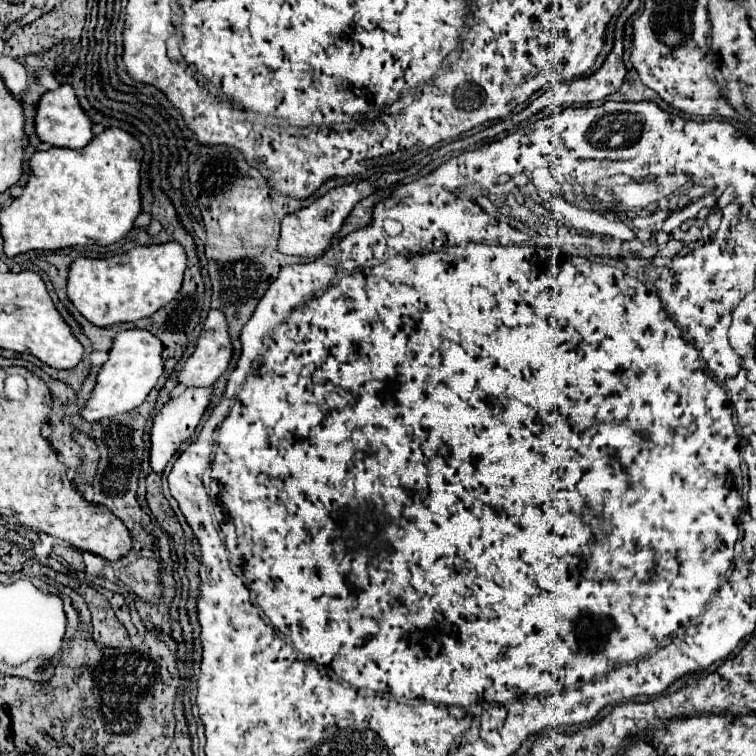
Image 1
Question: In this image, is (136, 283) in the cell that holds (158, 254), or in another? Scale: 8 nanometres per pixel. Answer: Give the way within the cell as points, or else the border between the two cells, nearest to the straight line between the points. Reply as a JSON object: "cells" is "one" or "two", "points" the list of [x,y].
{"cells":"one","points":[[146,266]]}

